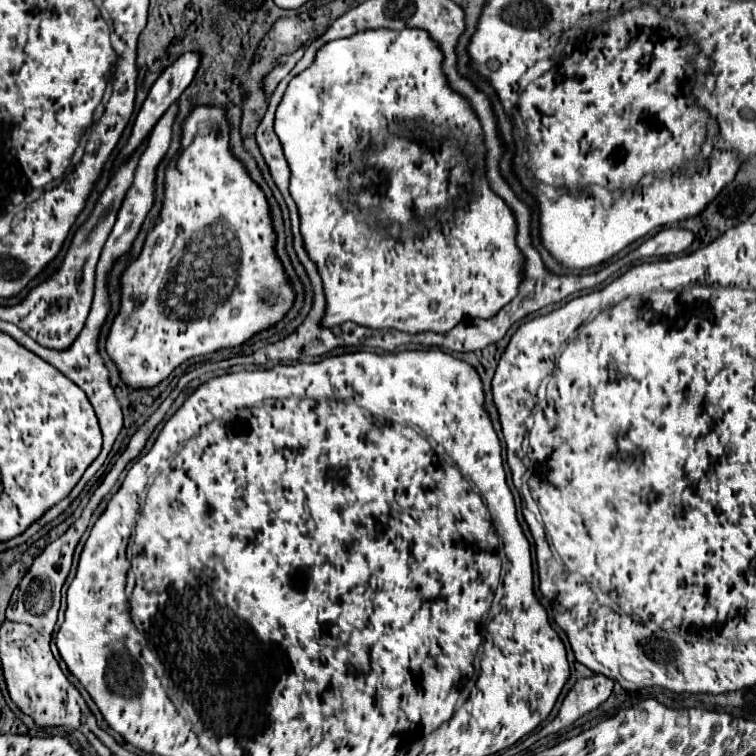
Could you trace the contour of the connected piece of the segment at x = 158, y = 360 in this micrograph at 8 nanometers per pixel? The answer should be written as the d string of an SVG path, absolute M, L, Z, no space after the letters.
M204 104L194 106L192 112L182 120L180 152L178 152L176 158L170 160L170 164L166 164L166 170L164 170L164 202L162 202L162 210L160 210L160 220L148 232L140 256L134 258L120 276L120 310L114 316L110 332L106 336L106 352L108 352L110 360L116 364L118 372L120 372L120 380L132 390L152 388L152 386L160 384L164 378L168 378L170 372L176 366L180 366L182 362L186 362L194 356L214 352L214 350L240 346L246 340L250 340L254 334L272 328L274 324L278 324L290 312L290 308L294 306L294 300L296 300L296 292L290 284L288 274L284 272L280 258L276 256L276 230L272 226L270 204L268 204L262 188L250 178L244 164L230 150L230 124L226 120L224 106L204 106Z

